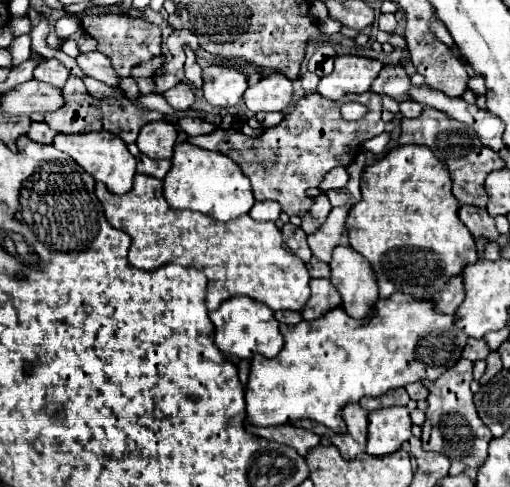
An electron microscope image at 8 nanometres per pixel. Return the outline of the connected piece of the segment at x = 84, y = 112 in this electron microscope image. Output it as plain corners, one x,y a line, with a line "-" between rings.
68,76
66,86
62,88
62,96
64,96
64,106
60,110
48,112
46,114
46,124
62,134
86,134
86,132
98,132
98,130
106,130
112,132
116,136
120,136
126,144
136,142
140,128
154,120
154,114
144,114
138,108
130,108
130,102
126,98
104,98
98,100
94,96
90,96
86,92
86,86
82,82
82,78
76,76

